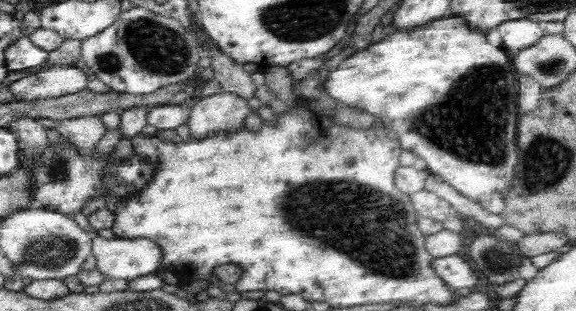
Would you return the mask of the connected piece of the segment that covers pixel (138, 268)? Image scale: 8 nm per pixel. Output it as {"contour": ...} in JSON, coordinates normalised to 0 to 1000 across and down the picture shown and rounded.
{"contour":[[[174,756],[161,768],[160,804],[167,862],[186,894],[229,900],[276,868],[281,804],[259,765],[184,768]]]}

